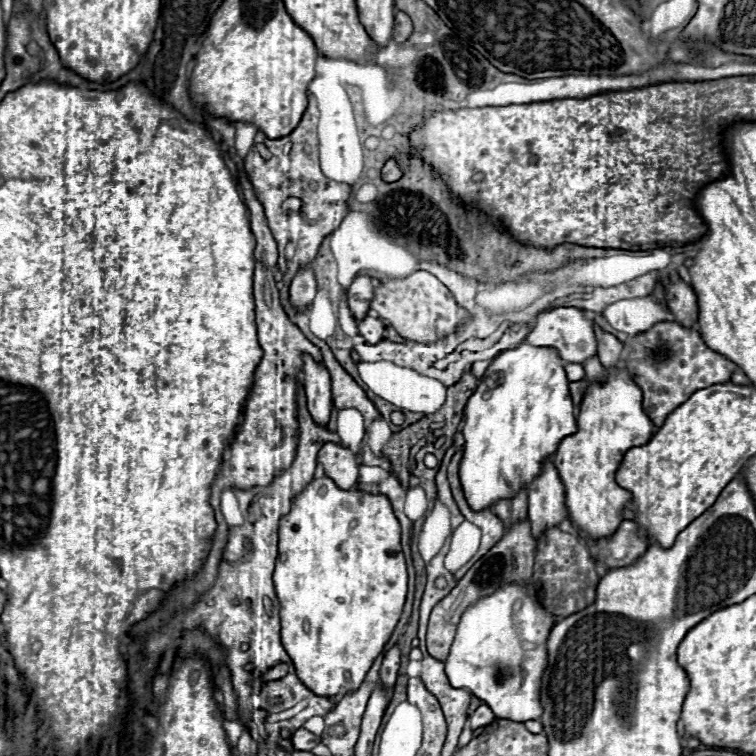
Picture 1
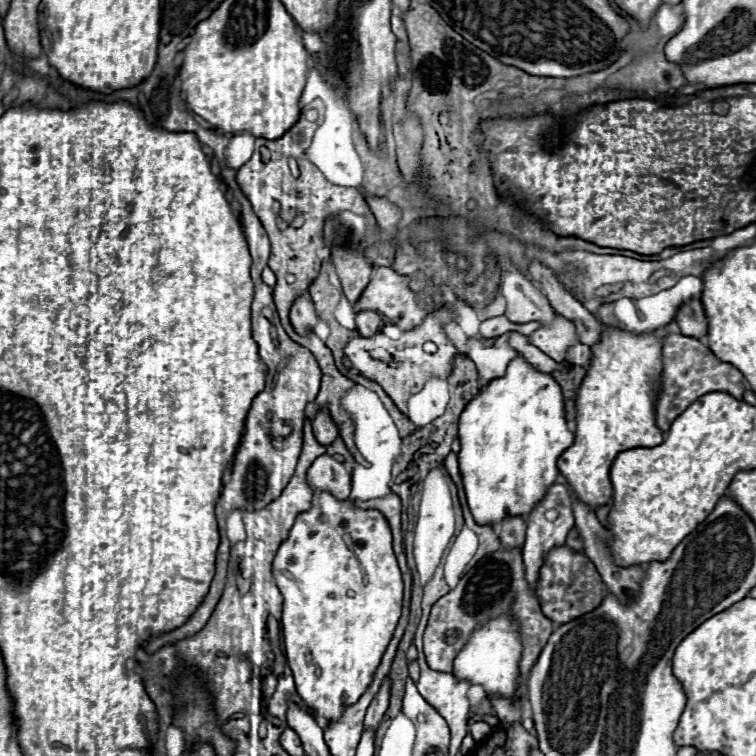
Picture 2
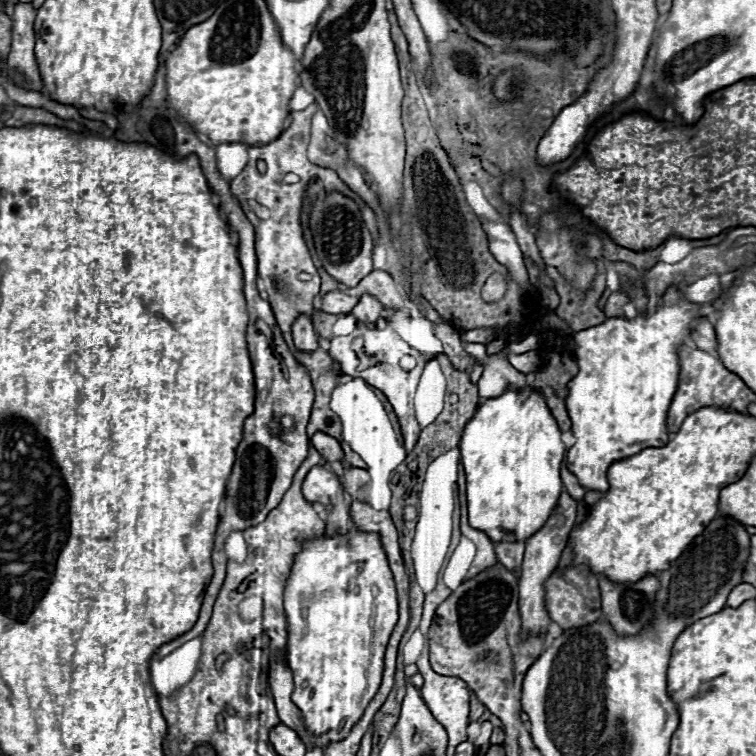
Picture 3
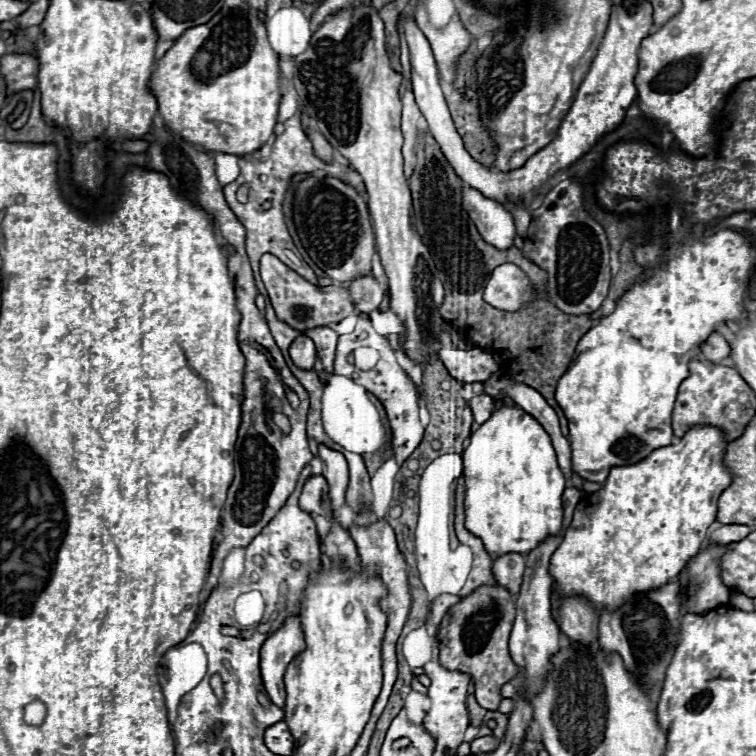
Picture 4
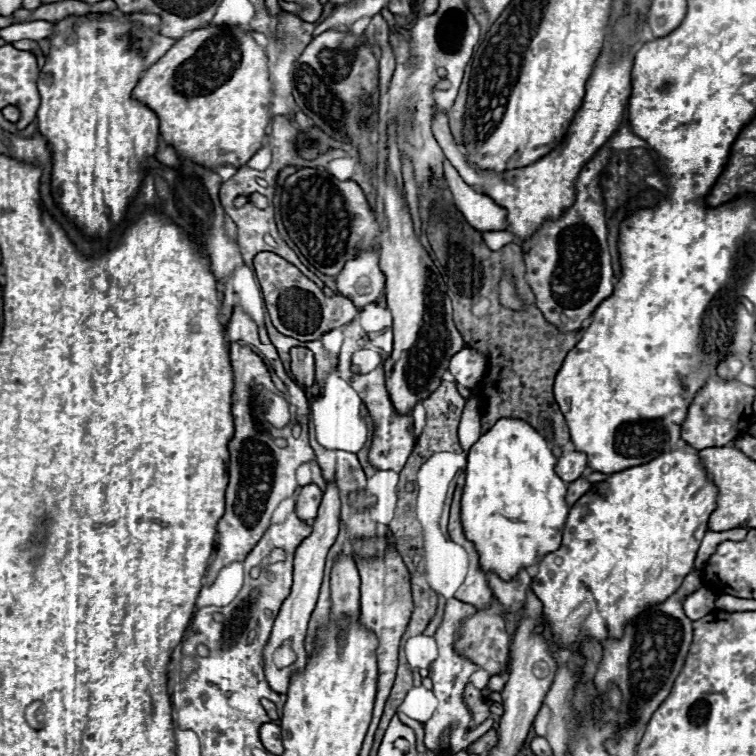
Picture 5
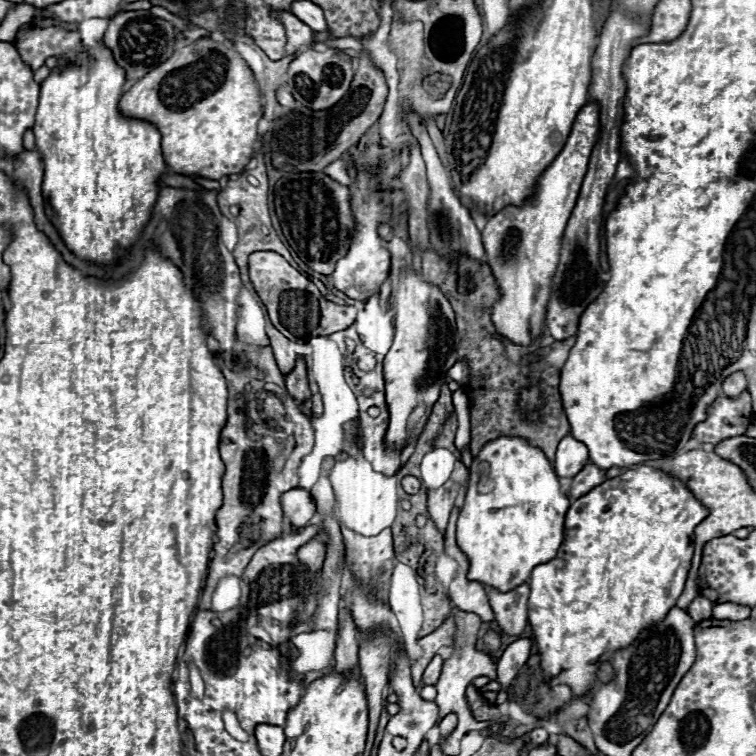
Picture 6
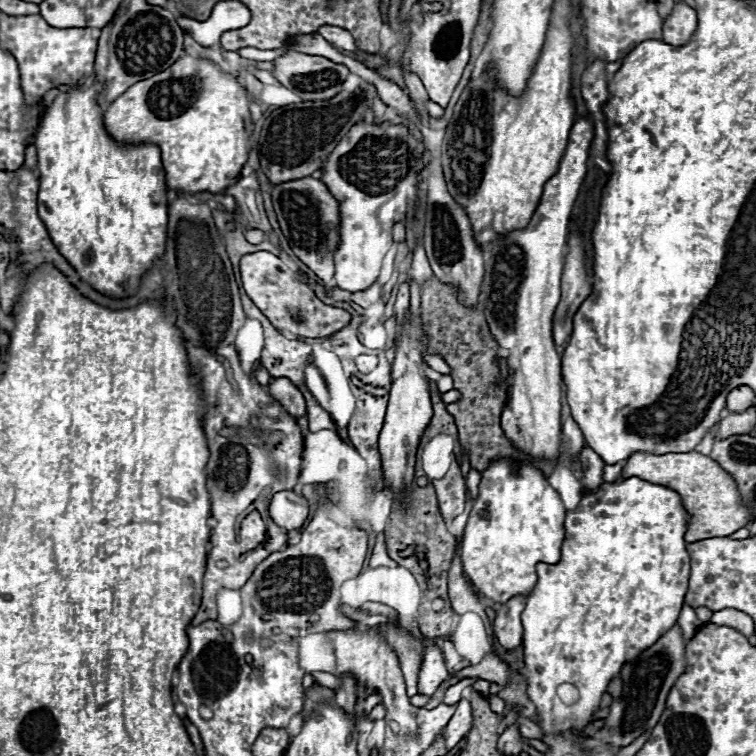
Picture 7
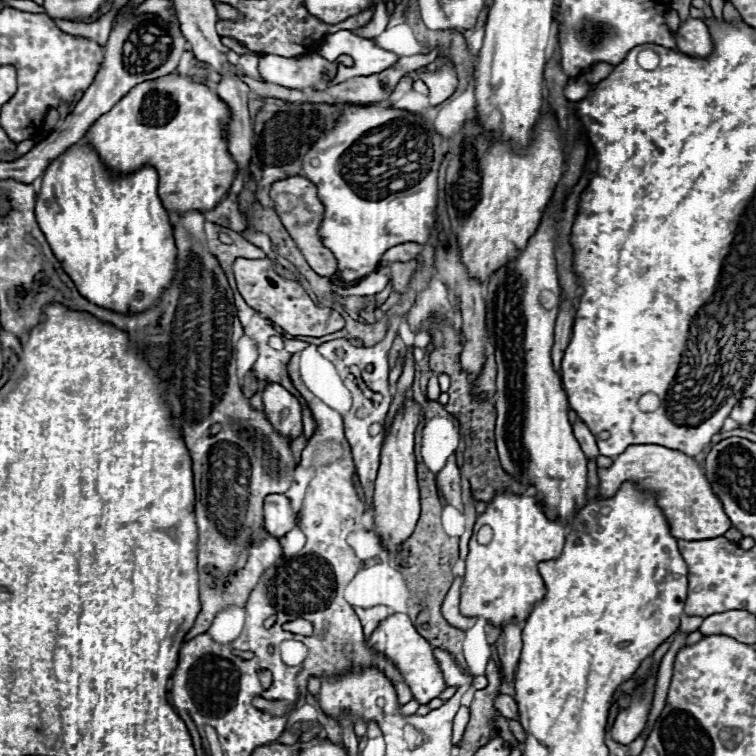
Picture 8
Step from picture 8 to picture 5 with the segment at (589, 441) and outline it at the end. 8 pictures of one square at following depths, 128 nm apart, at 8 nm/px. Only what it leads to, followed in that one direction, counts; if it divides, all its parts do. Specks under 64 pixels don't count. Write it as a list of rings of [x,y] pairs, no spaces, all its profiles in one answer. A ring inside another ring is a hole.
[[[582,476],[582,478],[578,478],[578,480],[574,480],[574,482],[570,482],[568,484],[568,494],[566,494],[566,502],[568,502],[568,506],[572,506],[580,496],[584,496],[588,490],[590,490],[590,482]]]

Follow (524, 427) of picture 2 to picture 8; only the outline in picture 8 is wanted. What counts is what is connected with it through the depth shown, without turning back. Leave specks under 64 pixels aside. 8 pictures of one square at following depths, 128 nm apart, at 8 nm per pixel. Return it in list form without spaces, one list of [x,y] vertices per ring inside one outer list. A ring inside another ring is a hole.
[[[510,490],[494,494],[486,504],[486,510],[476,520],[476,528],[484,524],[488,524],[494,534],[488,544],[478,544],[476,534],[470,538],[460,610],[464,616],[482,616],[496,626],[504,626],[512,618],[524,624],[532,606],[546,596],[538,564],[542,560],[556,560],[562,554],[566,524],[548,520],[538,496],[520,496]]]

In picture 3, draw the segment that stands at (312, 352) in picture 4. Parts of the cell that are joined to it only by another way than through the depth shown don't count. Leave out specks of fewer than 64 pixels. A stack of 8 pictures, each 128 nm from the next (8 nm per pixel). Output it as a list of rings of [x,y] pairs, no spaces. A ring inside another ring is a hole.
[[[302,314],[298,316],[298,320],[292,324],[292,336],[294,336],[294,344],[296,348],[304,350],[304,352],[312,352],[318,348],[318,334],[314,332],[314,326],[312,326],[312,320]]]

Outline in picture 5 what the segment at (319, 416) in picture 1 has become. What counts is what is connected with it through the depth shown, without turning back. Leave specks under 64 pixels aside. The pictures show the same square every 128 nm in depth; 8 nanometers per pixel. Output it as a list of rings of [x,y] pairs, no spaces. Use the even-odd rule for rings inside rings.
[[[328,482],[324,498],[322,498],[320,508],[318,508],[318,516],[316,516],[314,526],[312,526],[312,534],[298,546],[296,556],[294,556],[294,584],[292,584],[292,592],[284,600],[282,608],[280,608],[280,614],[276,616],[270,640],[264,646],[264,672],[266,672],[266,680],[268,680],[270,688],[274,692],[278,692],[278,694],[286,694],[288,680],[290,680],[292,672],[304,668],[304,664],[306,664],[306,650],[304,650],[306,628],[308,628],[308,620],[310,620],[310,614],[314,610],[316,598],[318,598],[320,584],[322,584],[324,560],[326,560],[326,554],[328,554],[330,546],[334,544],[334,540],[338,536],[338,530],[340,530],[340,492],[338,492],[336,482]],[[284,644],[292,646],[292,650],[296,652],[296,662],[286,666],[286,668],[276,668],[274,662],[272,662],[272,656],[274,656],[274,650],[284,646]]]

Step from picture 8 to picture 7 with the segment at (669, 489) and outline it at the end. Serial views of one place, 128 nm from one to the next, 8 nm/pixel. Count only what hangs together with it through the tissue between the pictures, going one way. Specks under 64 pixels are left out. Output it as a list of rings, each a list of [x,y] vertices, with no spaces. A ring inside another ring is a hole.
[[[636,452],[626,460],[620,480],[630,478],[630,476],[640,476],[648,482],[668,486],[682,496],[682,504],[692,516],[688,524],[688,532],[684,536],[688,544],[706,540],[710,536],[730,536],[752,522],[752,512],[750,508],[746,508],[746,504],[742,504],[734,478],[726,470],[722,470],[718,462],[698,452],[662,454],[662,456]]]

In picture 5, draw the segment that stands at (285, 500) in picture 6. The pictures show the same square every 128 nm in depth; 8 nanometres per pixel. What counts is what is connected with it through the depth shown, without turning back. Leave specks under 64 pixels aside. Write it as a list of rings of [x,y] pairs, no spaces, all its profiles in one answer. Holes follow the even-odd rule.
[[[316,484],[302,486],[298,500],[296,500],[296,514],[300,516],[300,520],[314,518],[316,512],[318,512],[320,500],[322,500],[322,490]]]

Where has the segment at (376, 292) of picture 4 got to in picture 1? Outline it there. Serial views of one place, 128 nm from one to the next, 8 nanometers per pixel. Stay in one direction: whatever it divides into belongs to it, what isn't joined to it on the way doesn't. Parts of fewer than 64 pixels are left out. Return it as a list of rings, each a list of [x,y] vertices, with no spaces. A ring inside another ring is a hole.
[[[364,318],[362,322],[358,322],[358,330],[360,330],[360,336],[368,342],[368,344],[378,344],[382,338],[384,338],[384,324],[380,318]]]

